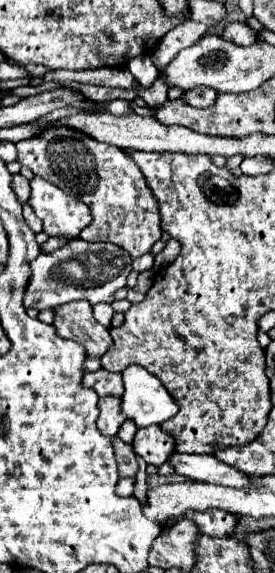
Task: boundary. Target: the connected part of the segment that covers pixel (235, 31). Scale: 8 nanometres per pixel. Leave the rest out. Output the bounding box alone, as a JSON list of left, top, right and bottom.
[222,21,256,45]

